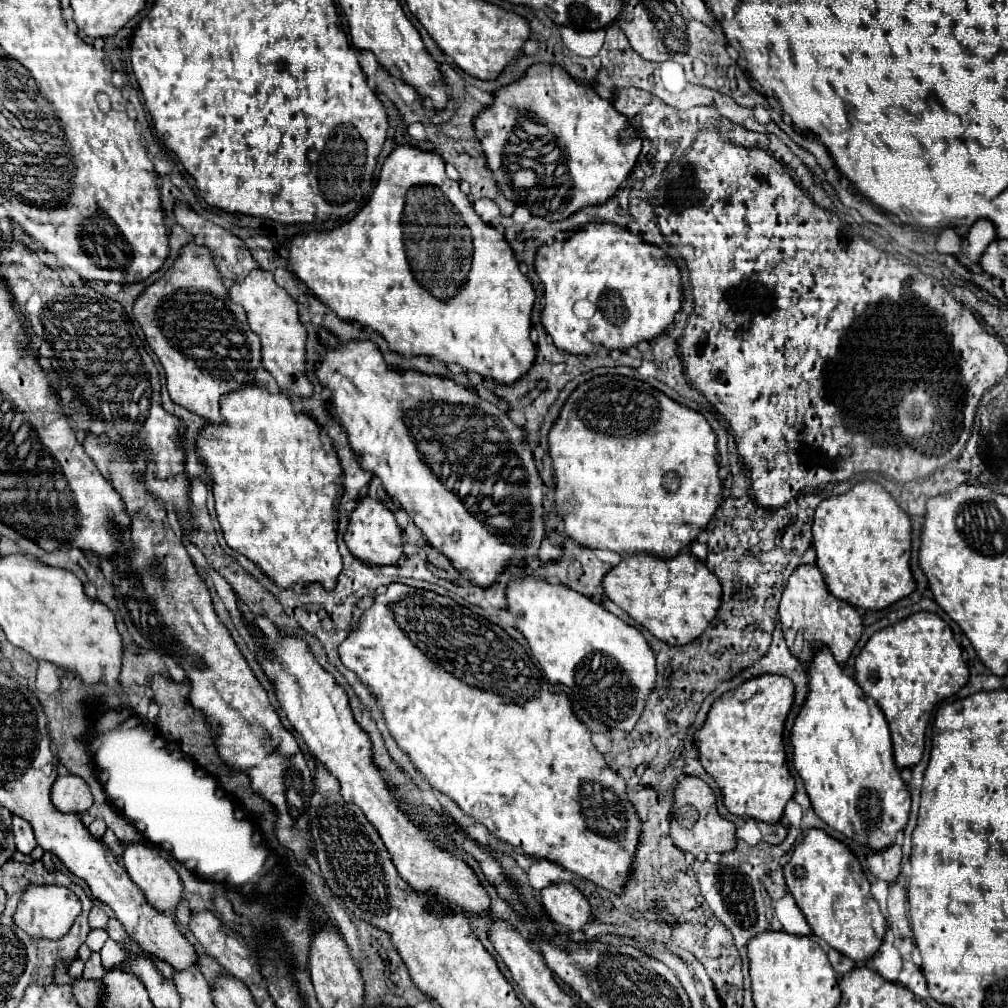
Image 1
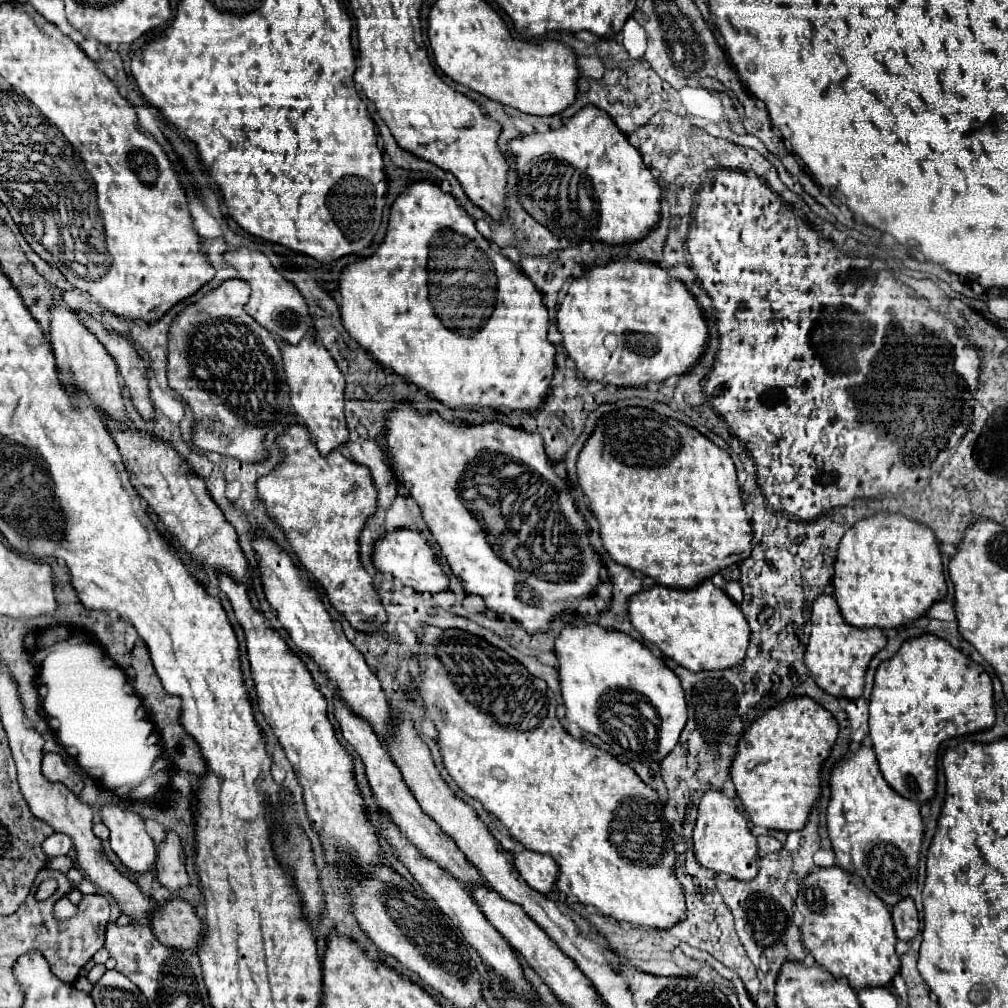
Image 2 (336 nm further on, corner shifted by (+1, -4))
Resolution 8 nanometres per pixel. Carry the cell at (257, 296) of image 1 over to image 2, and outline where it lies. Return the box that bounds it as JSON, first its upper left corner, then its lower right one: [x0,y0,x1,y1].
[281,336,349,454]

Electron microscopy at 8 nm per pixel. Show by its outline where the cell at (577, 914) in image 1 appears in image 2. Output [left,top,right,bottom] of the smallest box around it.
[513,848,557,894]

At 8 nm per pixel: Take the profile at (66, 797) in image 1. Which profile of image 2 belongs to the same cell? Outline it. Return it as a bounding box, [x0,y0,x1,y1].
[43,754,83,794]

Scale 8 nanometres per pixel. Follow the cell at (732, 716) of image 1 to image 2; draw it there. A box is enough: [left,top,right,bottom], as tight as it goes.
[731,696,839,832]

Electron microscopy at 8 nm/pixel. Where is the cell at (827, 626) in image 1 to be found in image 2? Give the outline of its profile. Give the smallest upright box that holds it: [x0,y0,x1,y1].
[805,594,887,700]

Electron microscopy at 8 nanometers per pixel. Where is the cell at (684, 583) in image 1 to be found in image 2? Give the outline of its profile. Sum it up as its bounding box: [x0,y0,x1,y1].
[629,580,751,672]

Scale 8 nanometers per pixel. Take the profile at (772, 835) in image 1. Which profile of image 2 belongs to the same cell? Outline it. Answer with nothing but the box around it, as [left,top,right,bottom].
[757,834,783,852]

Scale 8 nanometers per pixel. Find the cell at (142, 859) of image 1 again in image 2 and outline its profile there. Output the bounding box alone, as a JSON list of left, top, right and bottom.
[99,802,157,874]

